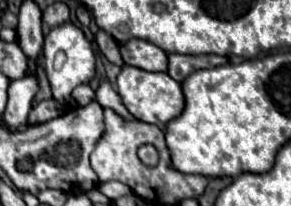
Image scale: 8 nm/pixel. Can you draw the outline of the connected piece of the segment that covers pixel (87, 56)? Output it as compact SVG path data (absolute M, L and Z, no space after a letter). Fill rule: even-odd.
M65 23L61 27L51 29L45 35L45 45L43 45L43 63L45 63L45 73L47 79L51 83L53 89L53 99L57 99L61 105L67 105L71 99L71 91L81 85L81 83L89 83L95 77L95 55L91 49L91 43L85 39L83 31L79 27L75 27L73 23ZM57 51L65 51L67 61L63 63L63 67L59 71L53 69L53 59L57 55Z

